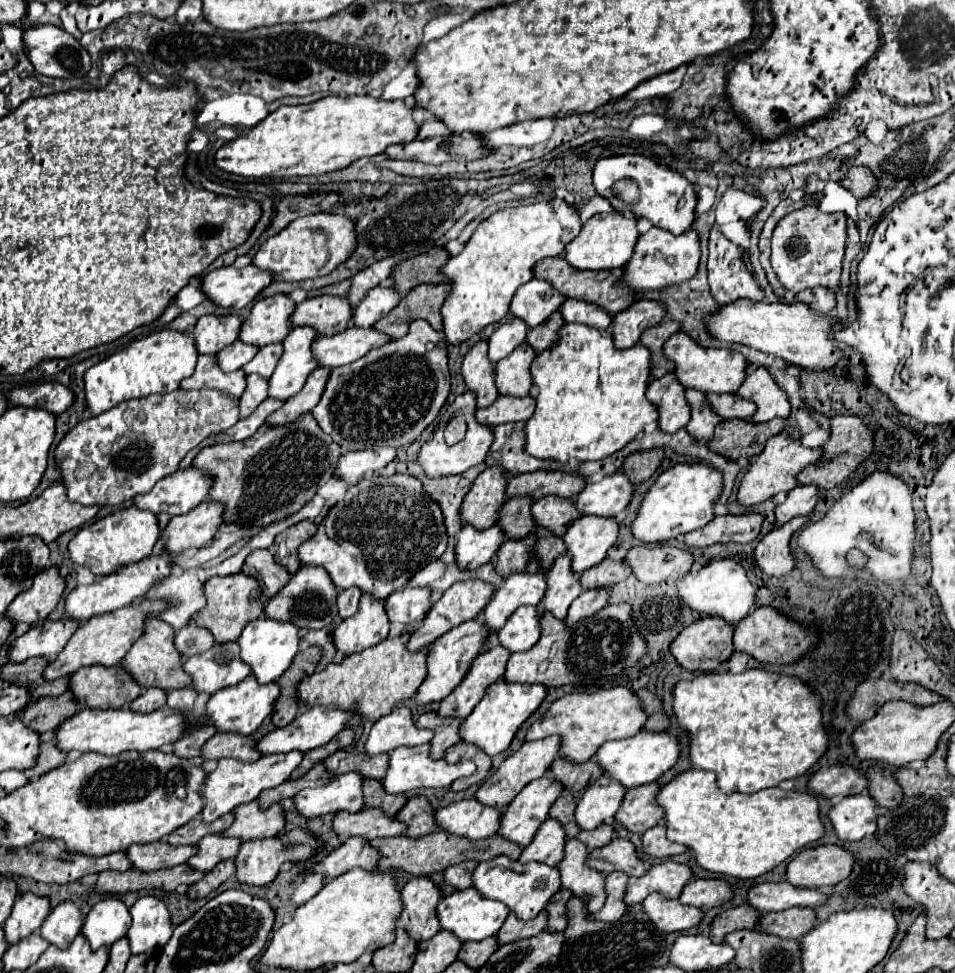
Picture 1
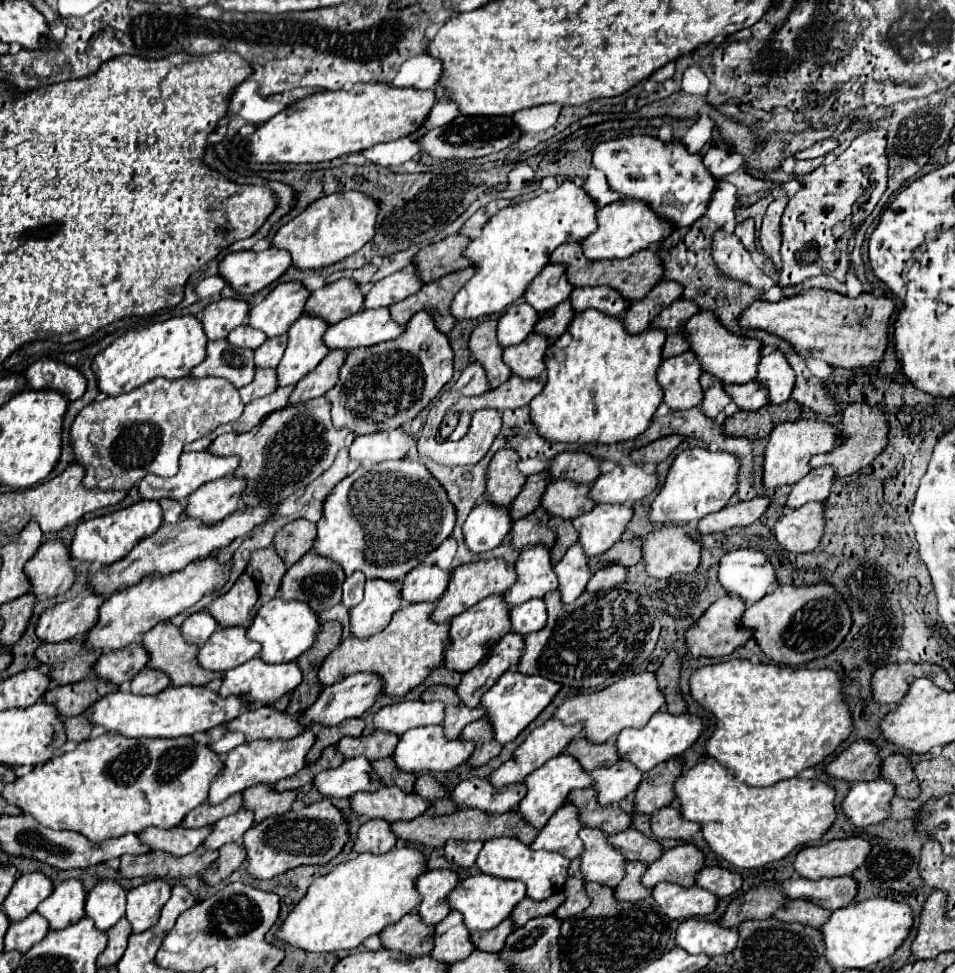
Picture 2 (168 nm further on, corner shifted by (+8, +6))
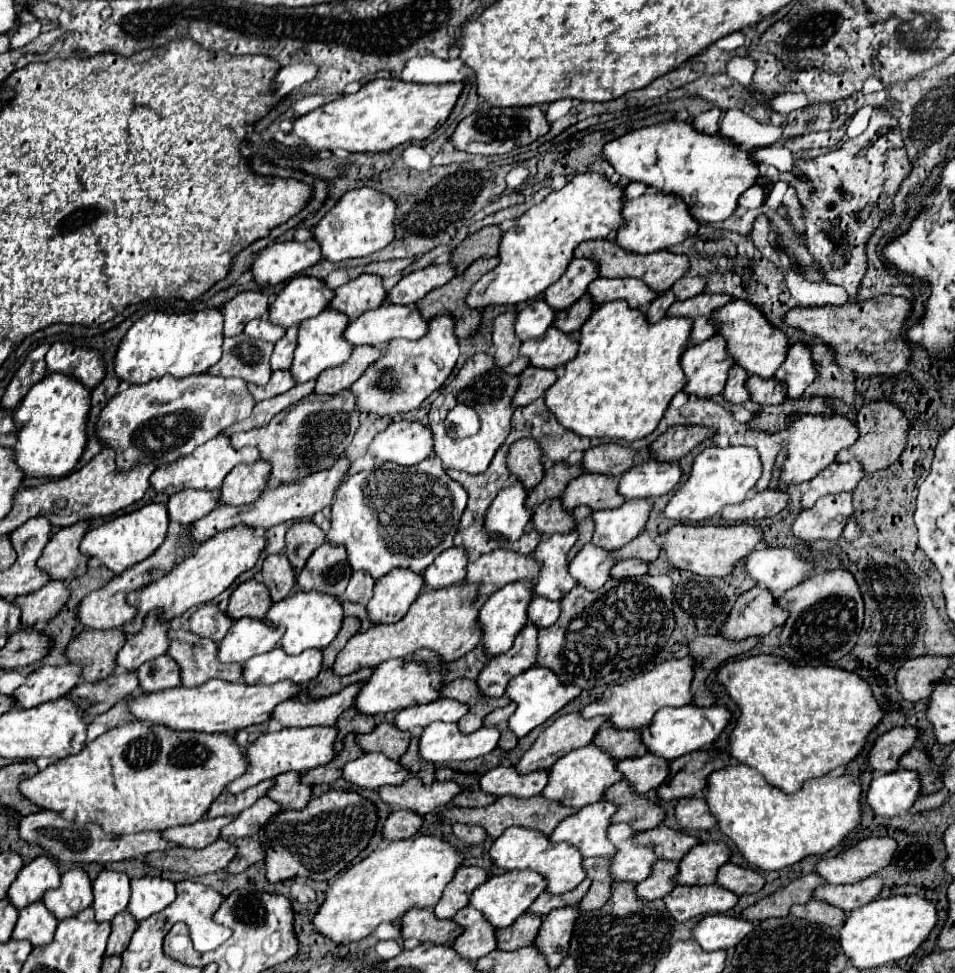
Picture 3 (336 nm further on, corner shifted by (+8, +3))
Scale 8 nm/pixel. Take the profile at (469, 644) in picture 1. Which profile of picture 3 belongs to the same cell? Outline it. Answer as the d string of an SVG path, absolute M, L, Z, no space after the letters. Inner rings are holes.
M516 580L514 584L506 584L502 590L494 592L484 602L484 606L480 608L480 620L478 622L480 622L480 628L484 632L482 644L486 646L486 652L490 656L498 656L498 654L510 650L518 632L528 624L528 604L534 598L534 594L530 592L532 586L534 586L534 580L526 580L526 582Z

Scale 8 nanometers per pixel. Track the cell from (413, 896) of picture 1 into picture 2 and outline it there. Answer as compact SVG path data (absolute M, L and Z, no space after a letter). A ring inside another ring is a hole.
M450 869L426 871L418 877L416 889L418 889L422 901L416 909L416 913L420 915L422 923L436 925L450 913L450 909L446 905L446 895L456 887L456 883L458 883L458 877Z

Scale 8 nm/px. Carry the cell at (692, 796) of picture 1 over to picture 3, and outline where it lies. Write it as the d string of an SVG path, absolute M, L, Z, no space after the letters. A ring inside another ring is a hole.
M746 764L728 766L724 770L716 770L708 778L706 800L710 812L716 816L720 830L738 846L744 860L758 870L780 870L792 866L808 856L822 856L834 846L838 846L862 820L862 782L856 776L822 776L816 780L808 780L802 790L794 794L786 794L780 788L774 788L766 782L760 772L754 772Z

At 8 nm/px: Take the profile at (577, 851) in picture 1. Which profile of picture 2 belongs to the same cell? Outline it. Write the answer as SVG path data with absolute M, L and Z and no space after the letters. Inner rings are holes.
M580 829L580 839L584 843L580 855L584 881L598 881L602 885L616 887L624 877L624 857L620 851L616 851L598 829Z

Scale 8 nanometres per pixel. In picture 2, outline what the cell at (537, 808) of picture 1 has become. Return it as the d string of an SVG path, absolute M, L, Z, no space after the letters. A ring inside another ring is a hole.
M558 755L550 761L546 761L540 769L532 771L522 783L526 787L526 795L524 799L518 803L516 813L522 817L522 821L526 821L530 827L534 829L542 829L546 825L546 821L550 819L550 815L554 813L554 809L558 809L564 801L566 801L566 793L570 793L576 787L590 787L590 775L584 773L584 769L580 767L580 763L570 757L570 755Z

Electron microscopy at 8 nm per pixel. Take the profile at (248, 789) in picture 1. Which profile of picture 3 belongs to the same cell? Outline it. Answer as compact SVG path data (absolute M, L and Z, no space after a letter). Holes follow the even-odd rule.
M310 726L310 728L284 728L280 732L268 732L260 738L256 738L256 742L246 750L250 770L246 774L242 774L240 778L236 778L226 790L232 794L238 794L262 780L276 778L282 772L290 772L290 770L306 772L316 766L328 764L336 754L334 752L336 734L338 734L338 728L334 728L334 726Z

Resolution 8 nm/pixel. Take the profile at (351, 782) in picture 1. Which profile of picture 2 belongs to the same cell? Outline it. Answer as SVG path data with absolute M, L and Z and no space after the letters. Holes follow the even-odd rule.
M366 757L346 759L338 769L318 773L312 783L320 795L328 799L342 799L360 791L376 791L382 787Z

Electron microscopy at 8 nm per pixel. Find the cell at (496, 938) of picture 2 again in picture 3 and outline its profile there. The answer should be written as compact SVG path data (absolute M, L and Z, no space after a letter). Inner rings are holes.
M532 912L522 914L516 924L498 930L498 948L500 950L518 950L522 946L530 946L540 932L542 916L534 916Z

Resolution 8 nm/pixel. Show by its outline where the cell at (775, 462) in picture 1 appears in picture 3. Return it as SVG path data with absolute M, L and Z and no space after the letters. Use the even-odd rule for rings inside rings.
M802 416L790 426L790 436L786 440L788 444L788 458L782 468L782 482L786 484L802 484L812 480L818 472L828 468L836 454L848 446L852 446L858 440L858 428L852 420L846 416Z

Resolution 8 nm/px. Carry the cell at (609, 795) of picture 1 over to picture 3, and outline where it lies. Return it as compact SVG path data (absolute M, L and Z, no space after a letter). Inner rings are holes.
M640 756L628 758L618 762L618 770L624 774L626 780L632 782L634 790L646 794L658 786L662 786L670 776L670 762L658 760L658 756Z

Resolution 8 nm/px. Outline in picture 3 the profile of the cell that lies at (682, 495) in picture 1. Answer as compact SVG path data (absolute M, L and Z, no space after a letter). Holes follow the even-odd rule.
M728 446L728 448L704 448L696 460L690 478L668 502L664 514L670 520L684 524L696 524L716 516L724 506L746 500L748 492L756 486L762 476L762 462L756 448L750 446Z

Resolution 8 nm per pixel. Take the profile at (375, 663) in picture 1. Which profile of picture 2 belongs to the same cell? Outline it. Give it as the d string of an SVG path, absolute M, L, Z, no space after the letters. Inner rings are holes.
M434 603L400 607L384 631L364 641L356 637L344 639L322 663L320 683L328 687L354 673L374 673L382 679L382 695L390 695L394 699L404 697L408 691L420 685L432 669L442 665L442 649L448 639L450 623L446 621L442 625L436 625L434 621L430 621L432 609Z

